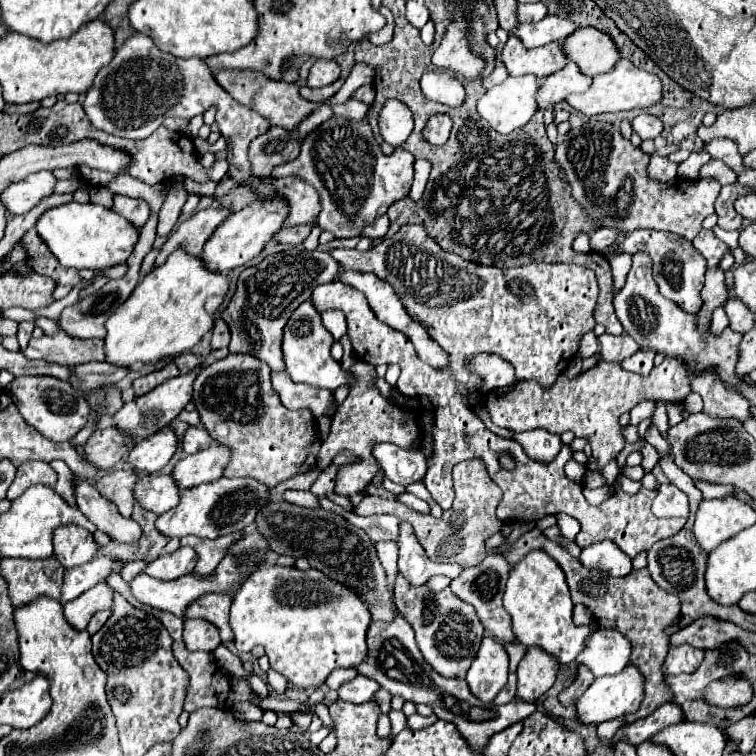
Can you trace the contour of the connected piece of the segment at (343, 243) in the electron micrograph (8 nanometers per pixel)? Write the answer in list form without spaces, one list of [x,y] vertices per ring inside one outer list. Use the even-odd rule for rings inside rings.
[[[348,238],[348,239],[334,239],[332,242],[328,244],[322,244],[322,246],[318,246],[318,250],[322,250],[322,252],[328,252],[328,250],[332,250],[332,248],[348,248],[353,249],[357,246],[360,238]]]

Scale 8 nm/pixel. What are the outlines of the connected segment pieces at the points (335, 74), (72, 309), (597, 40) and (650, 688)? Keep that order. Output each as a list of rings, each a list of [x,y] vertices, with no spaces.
[[[318,60],[308,74],[308,88],[322,88],[340,78],[340,66],[334,60]]]
[[[150,214],[150,220],[142,228],[140,238],[138,238],[138,242],[134,246],[134,252],[130,256],[130,270],[128,270],[128,274],[124,278],[120,278],[120,280],[112,280],[112,290],[102,290],[100,294],[84,296],[76,304],[64,308],[64,312],[60,312],[60,316],[58,316],[60,330],[64,330],[72,338],[82,338],[82,340],[88,340],[88,338],[104,338],[106,336],[104,322],[112,314],[112,310],[118,308],[130,296],[130,292],[136,288],[136,284],[140,282],[140,264],[142,264],[142,258],[152,250],[154,238],[156,238],[156,214]]]
[[[578,28],[562,42],[562,52],[578,64],[580,72],[586,76],[598,76],[614,68],[620,54],[614,50],[614,42],[606,38],[600,30]]]
[[[538,528],[522,534],[520,540],[508,548],[504,558],[512,564],[518,564],[532,550],[544,550],[546,554],[550,554],[550,558],[554,558],[558,562],[558,566],[566,574],[566,582],[570,586],[570,594],[572,594],[574,604],[584,604],[596,616],[598,626],[618,630],[632,644],[632,654],[630,654],[628,664],[636,666],[640,670],[640,674],[644,676],[644,700],[636,712],[626,714],[626,716],[616,718],[616,720],[606,722],[606,724],[598,724],[598,736],[612,738],[614,732],[622,724],[628,724],[628,722],[634,722],[638,718],[648,716],[652,710],[662,706],[666,702],[666,698],[670,698],[666,694],[666,686],[662,686],[662,678],[664,678],[662,662],[668,654],[668,634],[664,630],[680,614],[680,602],[678,602],[678,598],[674,598],[674,594],[662,592],[652,582],[648,570],[634,570],[634,574],[630,574],[626,578],[612,578],[610,574],[606,574],[602,570],[584,568],[576,558],[572,558],[566,550],[562,550],[562,546],[548,540]]]

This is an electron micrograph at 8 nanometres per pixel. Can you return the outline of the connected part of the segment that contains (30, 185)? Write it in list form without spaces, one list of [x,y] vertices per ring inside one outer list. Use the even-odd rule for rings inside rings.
[[[36,172],[16,184],[10,184],[2,192],[2,204],[10,214],[26,214],[40,198],[52,194],[56,178],[52,172]]]

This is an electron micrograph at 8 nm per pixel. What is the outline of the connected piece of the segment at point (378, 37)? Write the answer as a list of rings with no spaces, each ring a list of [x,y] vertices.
[[[380,8],[380,14],[386,18],[386,26],[382,30],[378,30],[378,32],[368,34],[368,40],[372,44],[388,44],[392,40],[392,34],[394,34],[394,18],[392,18],[392,14],[386,8]]]

